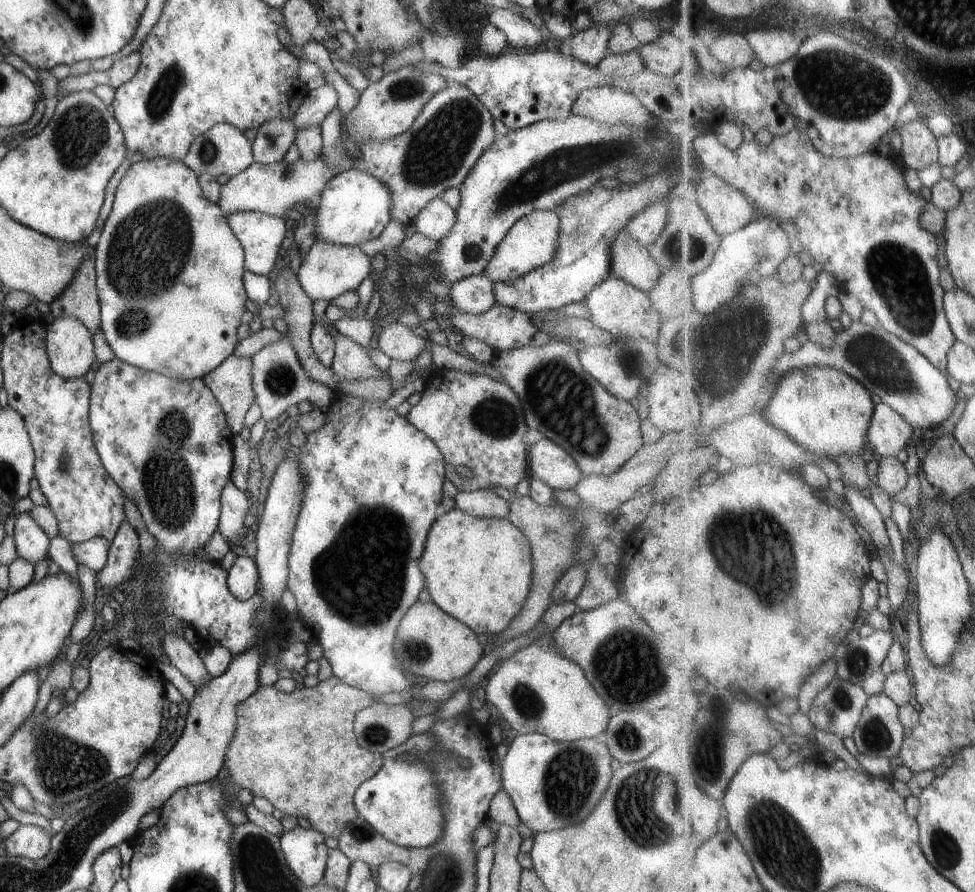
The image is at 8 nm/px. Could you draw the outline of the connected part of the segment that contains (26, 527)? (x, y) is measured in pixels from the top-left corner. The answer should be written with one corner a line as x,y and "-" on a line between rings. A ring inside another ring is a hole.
19,512
15,516
13,542
17,556
33,565
48,557
49,539
45,532
29,517
29,512

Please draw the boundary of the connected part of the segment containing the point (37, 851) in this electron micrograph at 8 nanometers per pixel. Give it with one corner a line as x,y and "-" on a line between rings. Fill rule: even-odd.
20,825
4,839
3,846
7,855
37,861
49,851
50,836
39,826

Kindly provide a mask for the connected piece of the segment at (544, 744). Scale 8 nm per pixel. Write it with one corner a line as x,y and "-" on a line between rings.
538,733
518,734
500,759
501,789
507,794
521,824
532,834
559,830
581,822
603,796
611,778
612,757
603,742
595,738
581,738
575,741
558,742

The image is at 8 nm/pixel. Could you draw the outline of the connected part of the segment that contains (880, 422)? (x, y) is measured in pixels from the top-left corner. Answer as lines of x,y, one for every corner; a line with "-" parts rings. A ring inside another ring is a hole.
882,401
875,406
875,413
869,426
869,442
878,456
897,456
901,450
913,445
913,428
893,408

